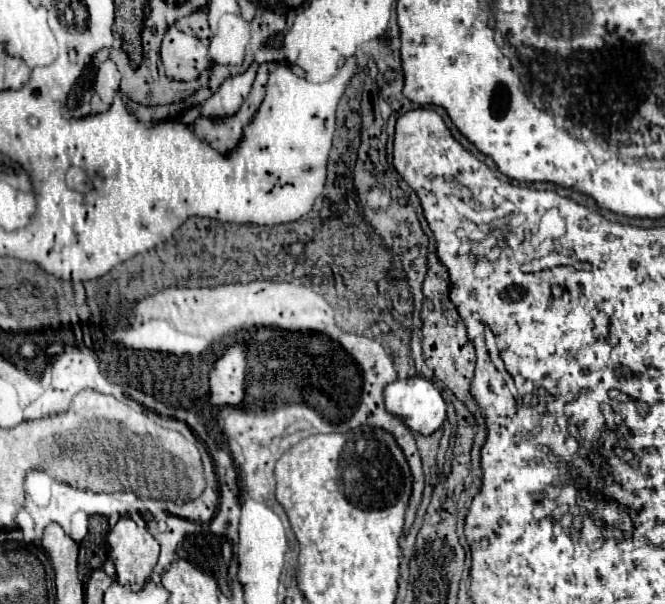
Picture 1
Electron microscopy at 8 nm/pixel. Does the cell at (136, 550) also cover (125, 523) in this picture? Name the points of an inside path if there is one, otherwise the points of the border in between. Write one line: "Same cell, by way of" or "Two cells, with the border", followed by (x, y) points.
Same cell, by way of (132, 536)

